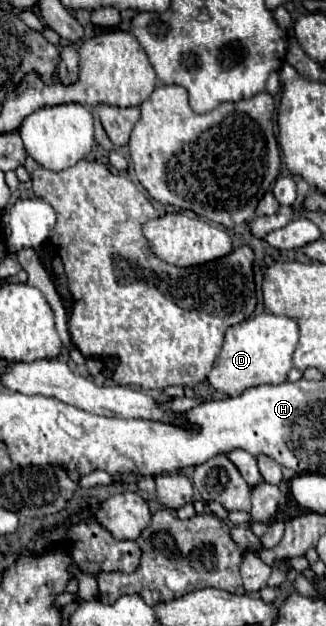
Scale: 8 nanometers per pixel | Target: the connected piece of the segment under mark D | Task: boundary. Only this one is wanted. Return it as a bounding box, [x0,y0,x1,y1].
[208,314,298,396]

